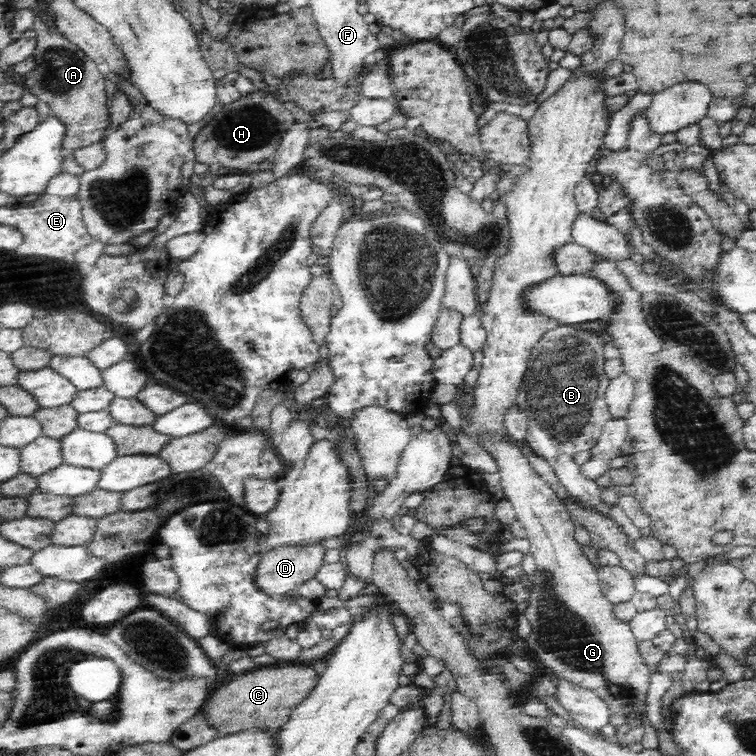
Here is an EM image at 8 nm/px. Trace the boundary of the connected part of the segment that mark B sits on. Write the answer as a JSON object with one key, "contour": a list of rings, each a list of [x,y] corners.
{"contour":[[[557,322],[531,351],[527,372],[515,403],[527,416],[527,445],[547,460],[562,484],[580,501],[594,506],[596,512],[610,517],[610,507],[600,500],[600,487],[588,480],[574,462],[574,454],[590,451],[599,442],[603,427],[610,419],[606,390],[611,378],[604,370],[604,334],[594,328]]]}

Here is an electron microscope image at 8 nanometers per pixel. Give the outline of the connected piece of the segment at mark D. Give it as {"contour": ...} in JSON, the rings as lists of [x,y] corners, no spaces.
{"contour":[[[322,541],[305,545],[282,545],[270,549],[258,564],[258,587],[271,595],[281,595],[299,588],[304,582],[316,578],[319,568],[324,564],[324,554],[326,554],[326,548],[324,548]]]}

